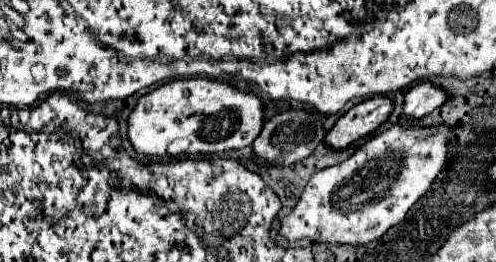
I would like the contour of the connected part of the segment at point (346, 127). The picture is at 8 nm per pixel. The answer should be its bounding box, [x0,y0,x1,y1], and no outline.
[325,96,393,150]

